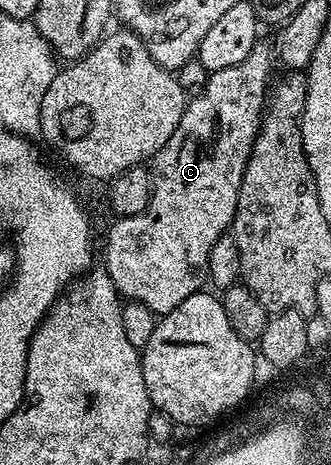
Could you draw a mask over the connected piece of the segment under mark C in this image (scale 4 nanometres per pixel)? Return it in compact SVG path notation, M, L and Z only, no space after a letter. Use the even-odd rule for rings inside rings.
M258 44L253 47L252 52L247 56L247 60L239 60L239 64L231 64L231 68L223 68L222 70L212 71L206 77L205 84L199 90L198 98L186 105L182 118L179 120L178 127L175 128L174 134L170 136L166 144L151 159L151 177L153 180L153 191L151 192L151 200L149 206L141 214L136 214L130 218L118 217L117 223L109 230L109 235L105 238L105 262L103 268L111 276L111 280L115 284L117 293L122 299L129 302L138 302L143 304L147 309L153 311L154 315L160 316L170 314L175 308L179 308L179 304L183 304L183 300L187 300L187 296L198 293L202 289L201 285L206 285L207 275L209 272L209 253L211 252L211 244L215 244L215 240L219 240L222 234L226 233L233 225L233 217L235 216L235 208L239 200L239 184L243 180L243 172L247 168L247 160L251 156L251 148L257 139L257 133L261 127L261 116L265 109L267 101L267 91L270 89L271 81L269 77L273 74L273 54L264 44Z

